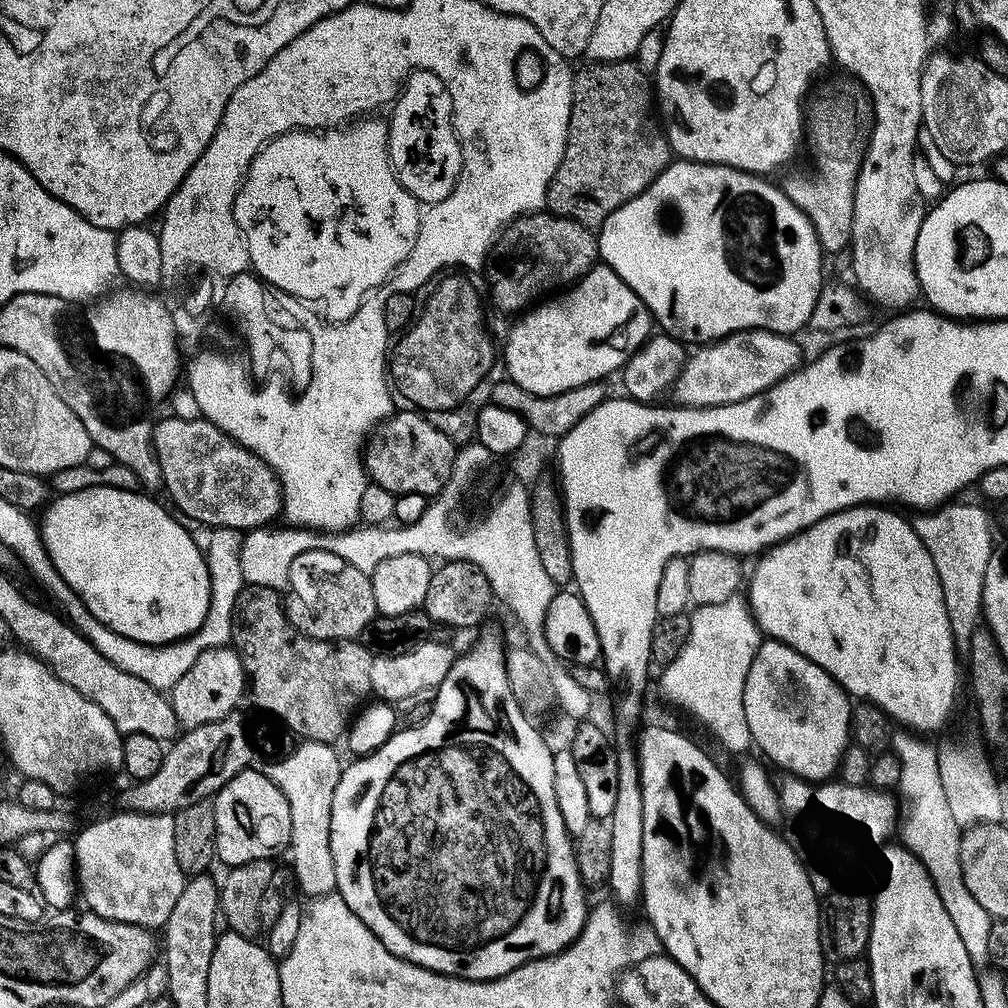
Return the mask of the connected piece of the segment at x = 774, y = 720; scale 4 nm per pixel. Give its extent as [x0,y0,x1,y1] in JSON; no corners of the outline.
[742,639,854,782]

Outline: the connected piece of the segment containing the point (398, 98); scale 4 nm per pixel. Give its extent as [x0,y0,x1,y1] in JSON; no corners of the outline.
[386,67,463,206]

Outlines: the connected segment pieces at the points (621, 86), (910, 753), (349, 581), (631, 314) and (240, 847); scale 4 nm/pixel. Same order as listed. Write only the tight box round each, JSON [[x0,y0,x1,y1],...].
[[546,59,674,230],[891,730,993,970],[284,551,378,642],[502,262,654,396],[212,766,292,866]]

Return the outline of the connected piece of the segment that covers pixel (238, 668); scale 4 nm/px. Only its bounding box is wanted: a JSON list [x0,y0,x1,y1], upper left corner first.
[170,646,246,729]

